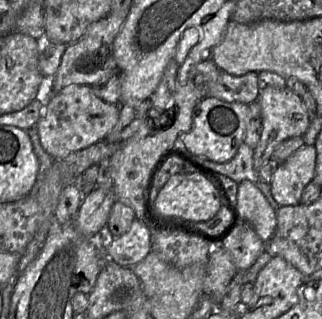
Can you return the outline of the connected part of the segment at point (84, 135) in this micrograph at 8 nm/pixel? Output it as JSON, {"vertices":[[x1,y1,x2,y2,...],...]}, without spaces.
{"vertices":[[71,85,52,93,44,103,43,113,35,128,46,153,53,159,64,159,73,152,105,139,117,124,119,117,120,106,100,99,92,87]]}

